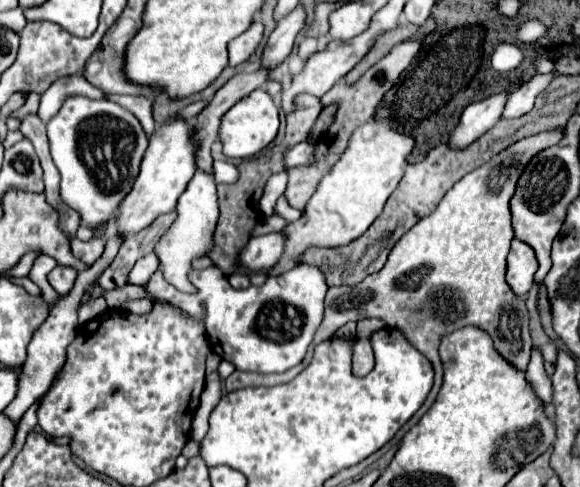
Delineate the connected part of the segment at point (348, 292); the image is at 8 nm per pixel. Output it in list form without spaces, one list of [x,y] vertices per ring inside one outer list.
[[[561,130],[541,132],[505,148],[479,166],[479,170],[463,176],[443,196],[433,214],[421,218],[407,234],[403,234],[379,272],[369,274],[357,286],[329,288],[323,322],[311,346],[329,340],[347,322],[379,318],[389,326],[387,318],[393,322],[395,316],[395,328],[401,330],[409,344],[423,352],[435,368],[435,382],[419,416],[435,402],[441,388],[439,342],[445,334],[463,326],[485,330],[497,352],[501,352],[517,370],[525,370],[531,354],[529,314],[525,302],[517,298],[505,282],[505,258],[513,240],[509,200],[523,174],[523,166],[527,166],[537,152],[557,144],[561,136]]]

